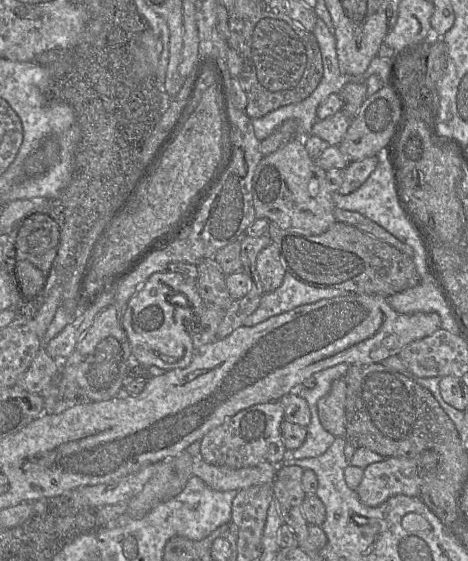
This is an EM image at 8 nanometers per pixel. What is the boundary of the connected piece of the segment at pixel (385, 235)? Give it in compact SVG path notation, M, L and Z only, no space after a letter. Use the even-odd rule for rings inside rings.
M335 208L334 216L337 222L354 226L364 233L367 233L378 240L388 243L407 256L413 256L413 250L410 246L390 234L383 227L365 217L364 215L356 211L347 211L344 209Z

